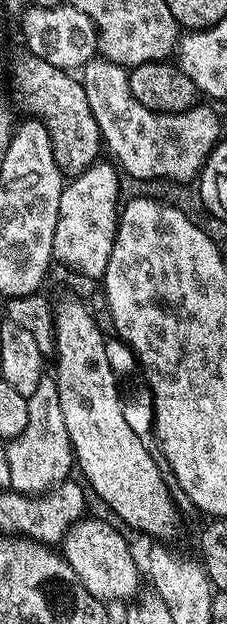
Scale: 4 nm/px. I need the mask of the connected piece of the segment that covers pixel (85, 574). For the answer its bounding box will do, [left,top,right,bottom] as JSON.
[60,518,140,602]

